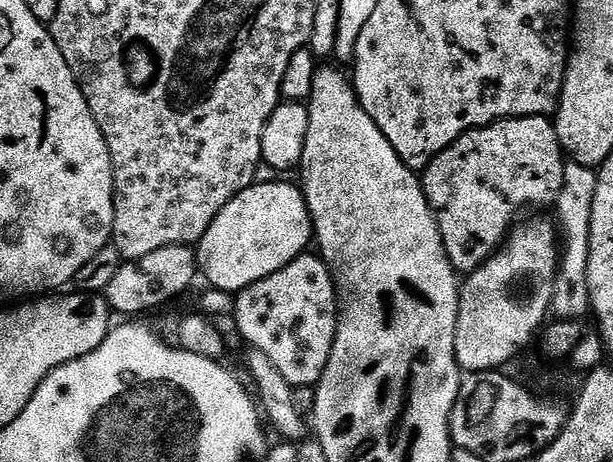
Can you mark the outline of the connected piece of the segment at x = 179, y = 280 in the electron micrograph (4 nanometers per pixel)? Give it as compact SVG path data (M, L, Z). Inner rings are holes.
M171 245L150 251L150 255L142 255L142 259L137 261L124 261L118 275L110 279L110 287L106 287L102 295L113 314L144 313L182 296L195 277L198 277L196 249L187 245Z

